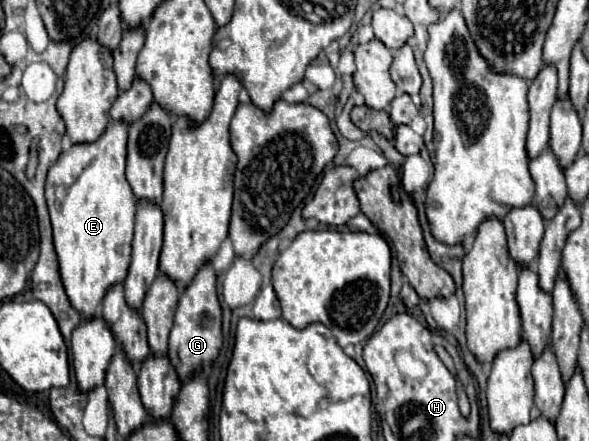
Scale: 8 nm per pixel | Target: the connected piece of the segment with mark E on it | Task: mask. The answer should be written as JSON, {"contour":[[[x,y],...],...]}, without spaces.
{"contour":[[[111,121],[95,143],[73,145],[47,175],[47,183],[55,189],[55,193],[45,193],[45,199],[59,257],[59,275],[71,307],[85,319],[97,315],[107,289],[123,283],[129,269],[137,199],[125,179],[125,147],[127,125]]]}

